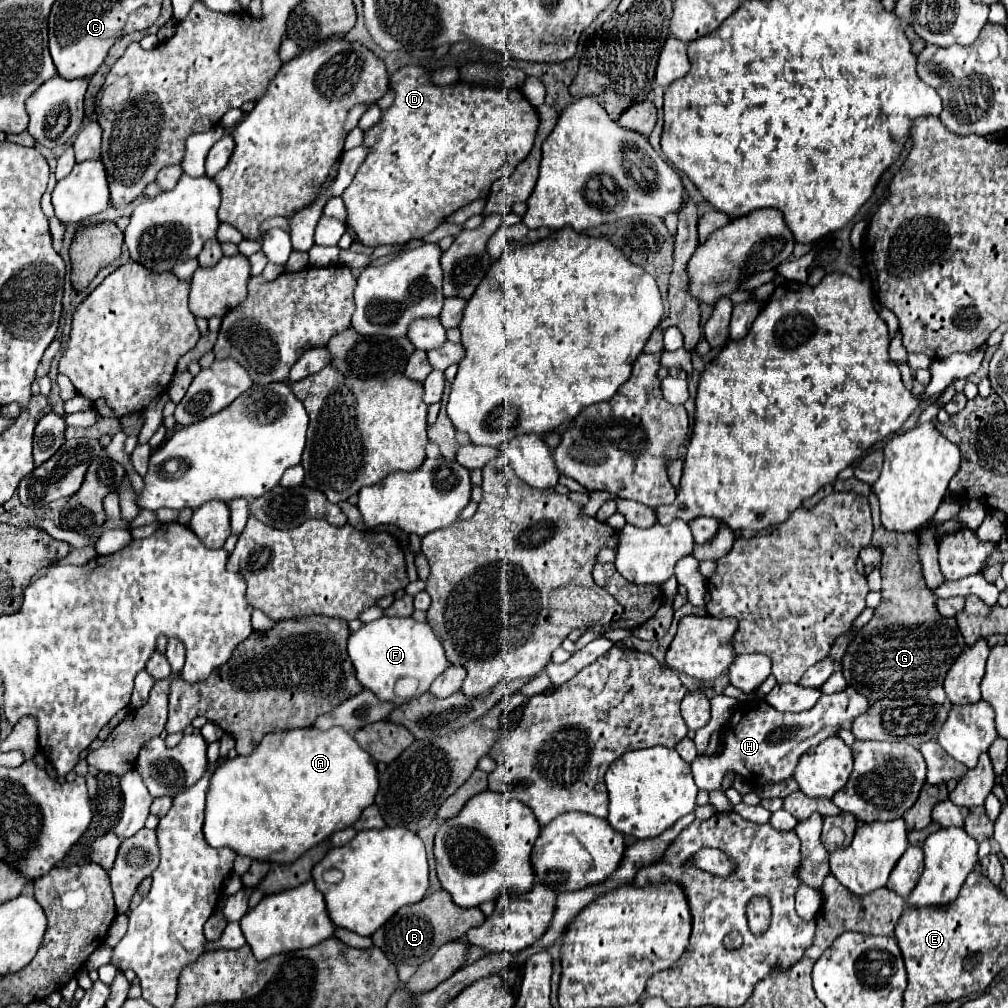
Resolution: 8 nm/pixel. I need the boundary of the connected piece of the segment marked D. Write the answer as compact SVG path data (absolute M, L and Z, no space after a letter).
M402 66L390 76L394 92L392 106L384 112L378 124L364 132L368 156L358 168L352 184L342 192L346 206L346 224L356 232L364 246L406 244L432 232L442 218L462 206L486 198L494 180L508 176L518 162L532 150L538 114L526 102L520 88L486 86L458 80L448 86L432 82L432 70L426 66Z

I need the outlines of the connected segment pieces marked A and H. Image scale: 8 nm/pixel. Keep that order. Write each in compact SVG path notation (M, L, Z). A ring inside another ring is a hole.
M294 728L276 730L266 734L256 750L248 756L226 758L210 776L210 788L206 794L206 820L204 836L214 848L228 846L240 856L268 862L294 862L306 850L330 838L334 832L352 826L362 810L374 802L378 792L376 766L352 734L330 728Z
M848 686L840 694L820 696L814 708L798 714L782 714L774 710L766 700L748 700L748 704L740 704L734 710L732 718L720 730L724 734L722 748L710 758L700 756L692 762L696 786L706 792L718 790L728 770L742 774L744 780L754 788L782 782L782 778L790 778L794 774L794 768L804 752L820 744L824 738L836 736L838 728L850 730L852 718L862 714L866 706L870 706L868 698L858 694L852 686Z

